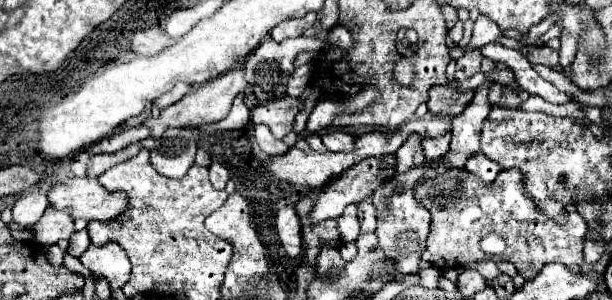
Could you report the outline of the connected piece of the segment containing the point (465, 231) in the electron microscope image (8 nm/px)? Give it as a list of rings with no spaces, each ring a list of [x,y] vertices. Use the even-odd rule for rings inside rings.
[[[438,159],[434,161],[432,175],[422,177],[422,183],[414,187],[418,201],[432,213],[428,247],[422,253],[422,261],[428,261],[438,269],[458,269],[470,261],[480,259],[492,259],[494,263],[510,261],[526,281],[534,279],[546,263],[562,263],[570,267],[570,271],[582,269],[582,247],[588,227],[578,215],[576,207],[566,207],[568,221],[564,225],[548,221],[526,195],[522,173],[518,169],[500,171],[494,185],[482,187],[478,181],[478,189],[472,187],[470,201],[470,195],[466,199],[466,191],[470,191],[470,187],[466,185],[470,185],[472,179],[476,177],[466,175],[466,167],[446,167],[446,163]],[[488,233],[498,233],[508,243],[502,255],[488,255],[480,249],[480,239],[484,239]]]

